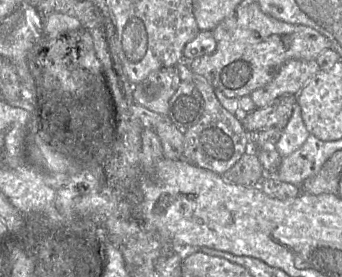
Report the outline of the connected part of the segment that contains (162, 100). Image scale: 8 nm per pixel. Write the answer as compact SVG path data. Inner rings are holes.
M175 67L155 70L141 82L133 84L134 102L161 115L167 115L169 101L180 82Z

